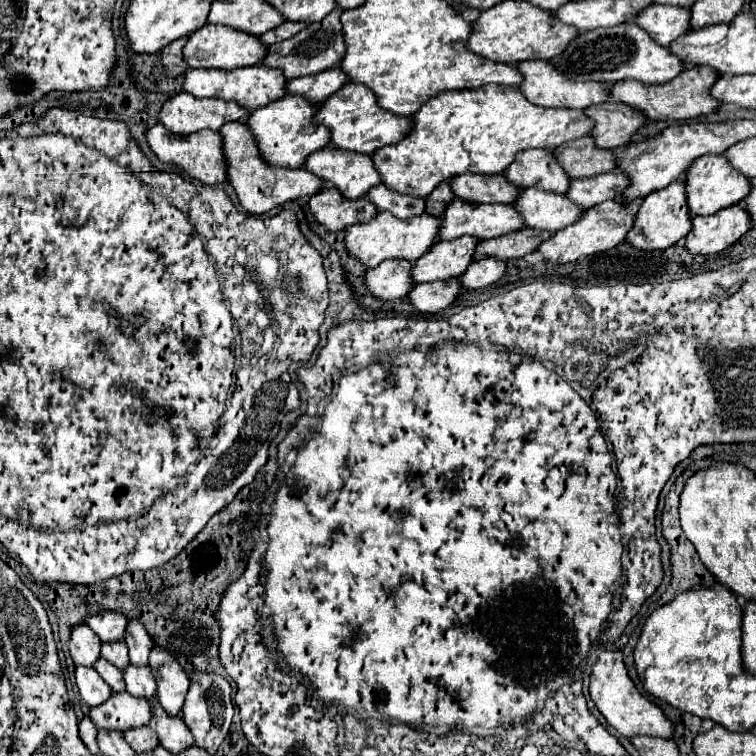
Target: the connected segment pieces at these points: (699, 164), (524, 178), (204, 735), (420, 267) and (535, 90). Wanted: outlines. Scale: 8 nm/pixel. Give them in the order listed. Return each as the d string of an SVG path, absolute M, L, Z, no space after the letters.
M702 155L686 169L686 199L690 215L712 215L728 205L736 205L748 195L750 181L740 175L722 155Z
M526 149L516 153L502 175L520 189L536 187L552 193L564 193L570 183L568 175L564 175L564 169L552 159L548 149Z
M194 675L192 677L186 703L182 707L182 719L192 731L194 743L202 747L208 755L216 755L220 743L228 735L232 713L234 713L234 705L230 697L230 683L224 677L218 677L218 675Z
M460 237L452 241L434 243L420 259L412 263L410 277L414 283L452 279L466 271L472 261L472 251L478 239Z
M520 61L516 65L524 81L518 85L522 95L540 107L568 107L568 109L586 109L596 103L608 101L608 87L604 83L572 83L570 79L564 79L560 71L556 71L548 61Z

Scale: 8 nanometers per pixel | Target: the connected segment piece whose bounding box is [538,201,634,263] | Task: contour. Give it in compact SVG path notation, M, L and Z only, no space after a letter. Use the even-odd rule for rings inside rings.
M604 201L600 205L594 205L594 207L586 209L576 223L556 231L548 241L544 241L538 247L538 251L544 255L546 261L552 261L552 263L574 263L578 257L600 253L600 251L608 251L608 249L616 247L618 243L622 243L624 237L626 237L626 231L630 231L630 227L632 227L632 221L634 219L626 213L624 205L620 205L616 201Z

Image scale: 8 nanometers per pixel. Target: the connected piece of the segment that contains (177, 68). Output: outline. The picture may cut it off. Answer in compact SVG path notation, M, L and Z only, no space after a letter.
M186 37L176 39L176 41L172 41L168 47L164 47L162 53L160 53L164 71L166 71L166 75L170 75L170 77L178 77L178 75L186 73L186 69L188 69L188 65L184 63L184 57L182 57L182 47L184 47L184 43L186 43Z

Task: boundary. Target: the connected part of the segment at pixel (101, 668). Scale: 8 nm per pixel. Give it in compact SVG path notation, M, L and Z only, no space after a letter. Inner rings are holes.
M100 659L98 663L96 663L96 667L94 667L98 673L100 673L100 677L112 687L112 691L114 693L120 693L120 691L124 691L126 689L126 683L124 683L124 673L120 671L120 669L116 669L116 667L112 667L112 663L108 663L106 659Z

